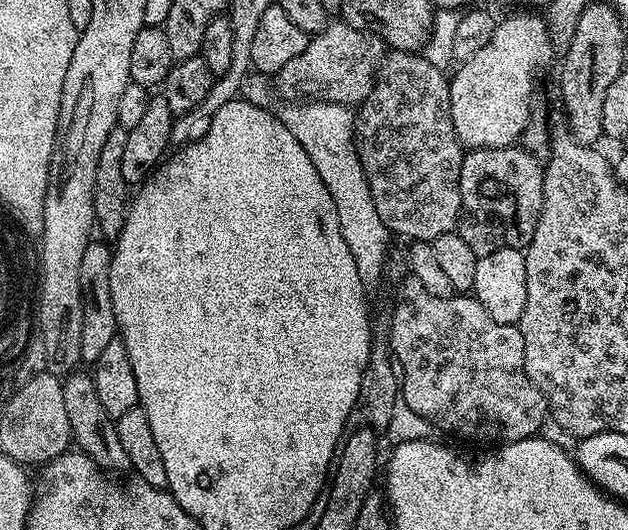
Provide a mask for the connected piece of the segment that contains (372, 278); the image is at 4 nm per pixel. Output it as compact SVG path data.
M264 74L247 77L246 96L259 108L271 109L272 103L278 101L274 114L284 123L286 130L290 130L290 134L298 138L306 154L310 154L310 162L314 162L318 178L326 182L326 190L330 190L334 210L338 214L342 238L346 238L346 246L350 246L350 254L354 254L358 278L362 278L365 290L372 290L384 272L384 255L388 252L390 233L388 227L378 218L378 206L374 206L372 191L362 170L360 156L356 152L357 117L353 109L346 104L335 104L333 100L278 99L273 81Z

